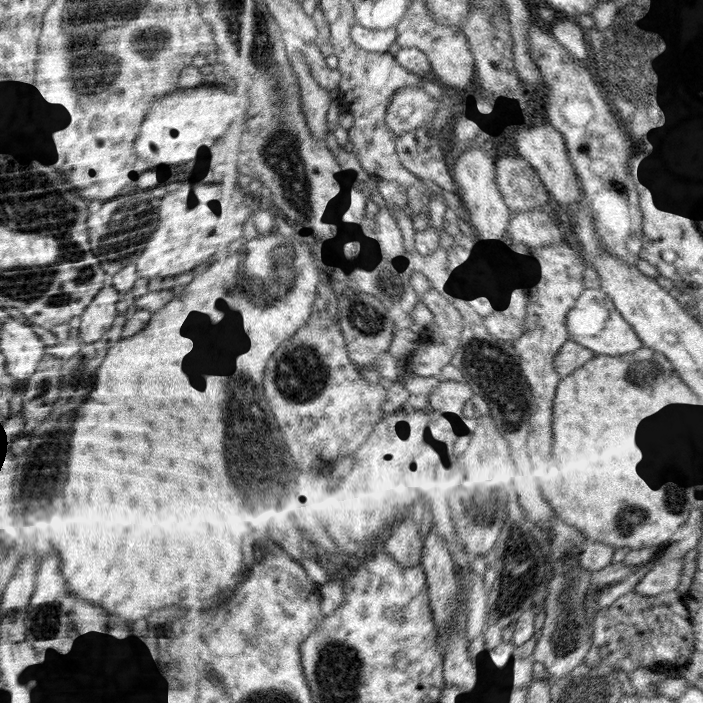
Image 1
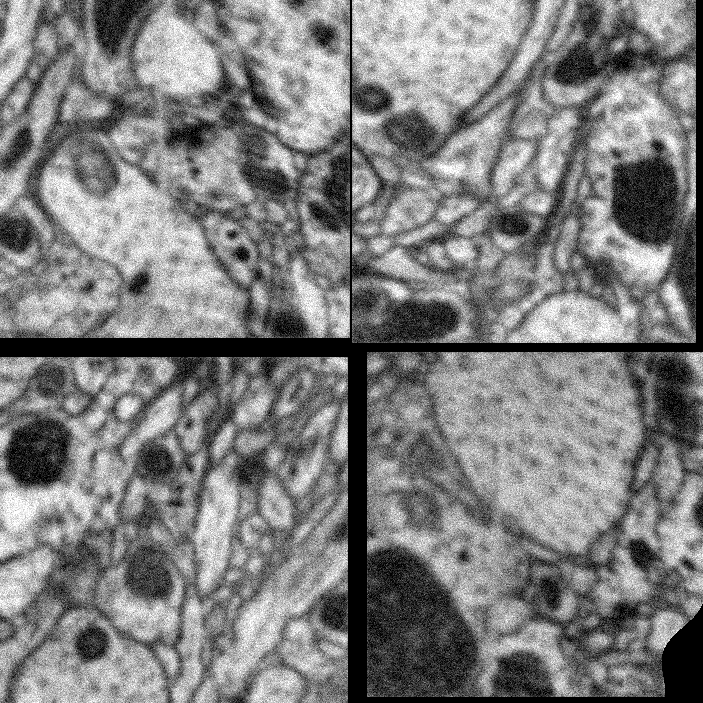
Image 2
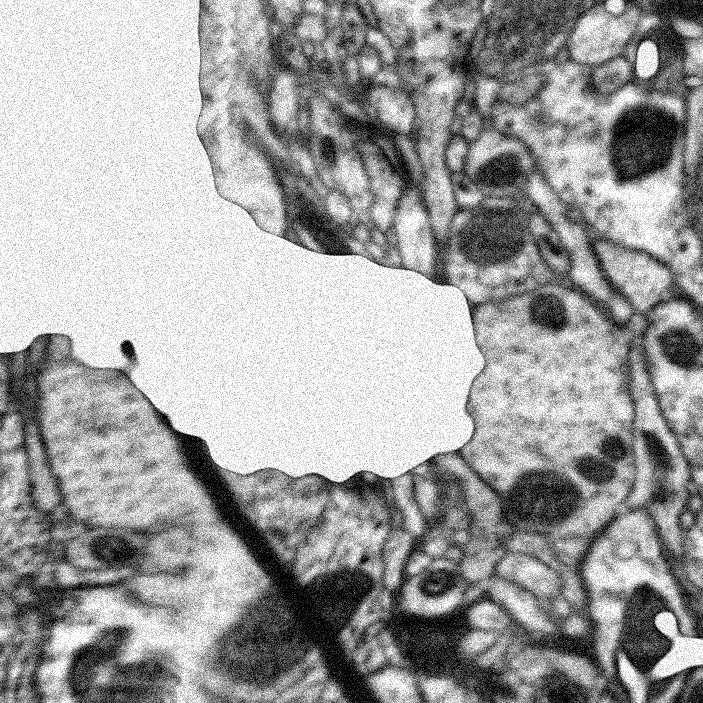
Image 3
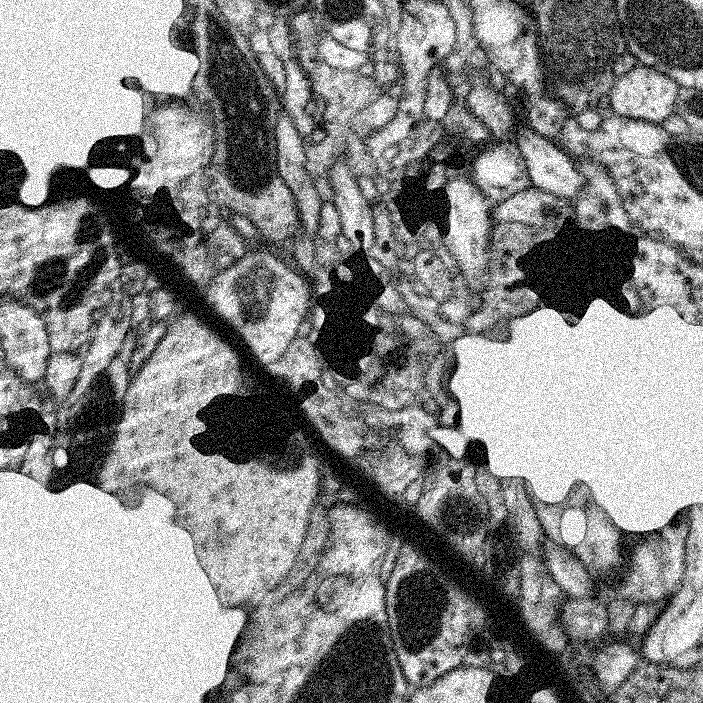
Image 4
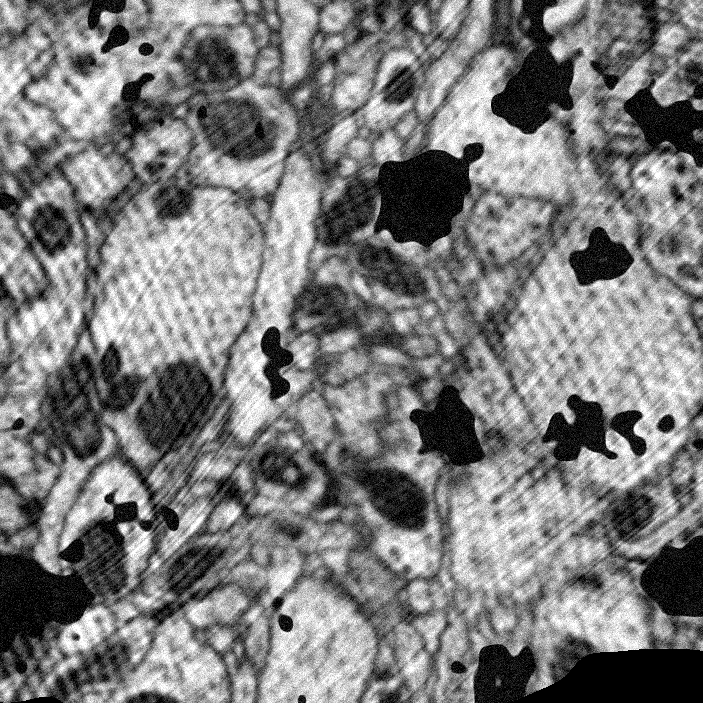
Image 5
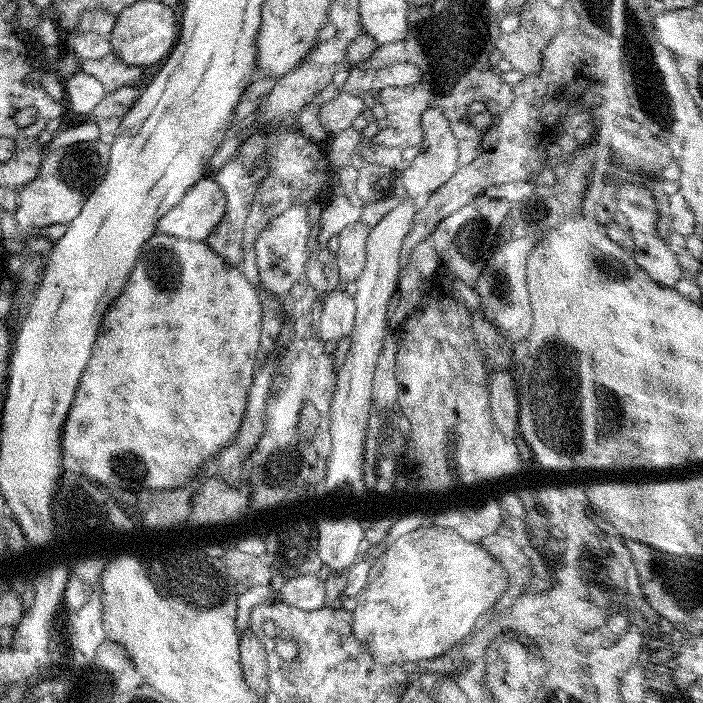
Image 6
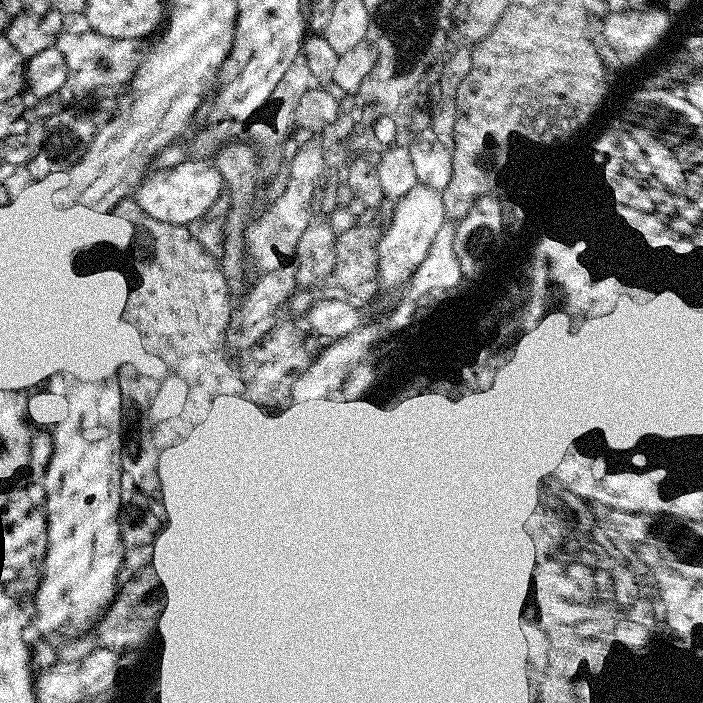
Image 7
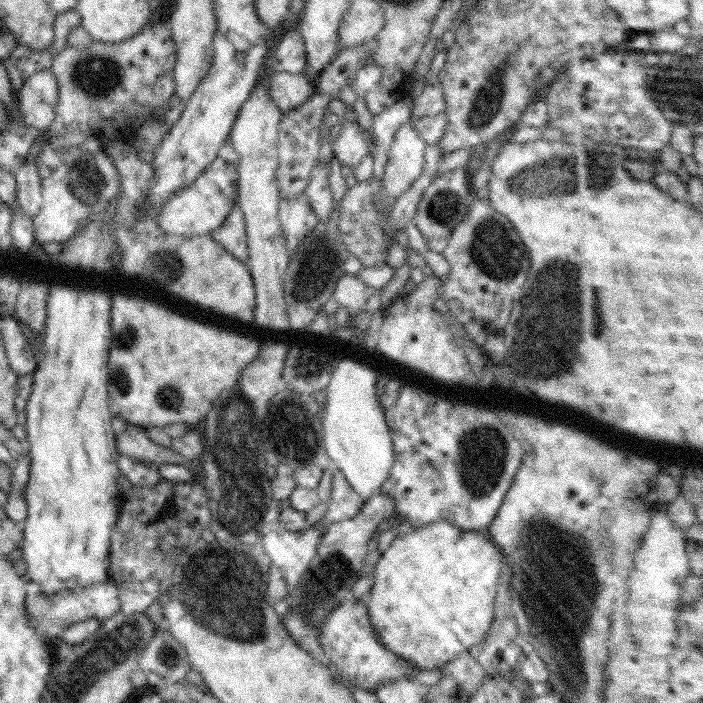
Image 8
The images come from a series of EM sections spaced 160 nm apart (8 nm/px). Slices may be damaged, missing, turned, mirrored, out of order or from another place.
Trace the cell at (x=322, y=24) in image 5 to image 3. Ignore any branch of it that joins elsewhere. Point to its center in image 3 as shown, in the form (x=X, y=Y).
(x=394, y=109)

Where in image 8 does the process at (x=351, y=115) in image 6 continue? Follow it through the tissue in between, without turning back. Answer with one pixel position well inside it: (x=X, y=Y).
(x=288, y=90)

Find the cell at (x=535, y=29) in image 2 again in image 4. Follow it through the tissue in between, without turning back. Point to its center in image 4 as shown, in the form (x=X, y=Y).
(x=574, y=580)

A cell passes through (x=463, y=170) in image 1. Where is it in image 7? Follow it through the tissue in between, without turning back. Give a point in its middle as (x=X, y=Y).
(x=350, y=22)

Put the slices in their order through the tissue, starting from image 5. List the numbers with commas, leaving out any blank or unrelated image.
5, 3, 2, 4, 1, 8, 7, 6

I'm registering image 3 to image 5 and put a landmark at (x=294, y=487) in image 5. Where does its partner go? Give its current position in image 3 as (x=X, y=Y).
(x=412, y=607)

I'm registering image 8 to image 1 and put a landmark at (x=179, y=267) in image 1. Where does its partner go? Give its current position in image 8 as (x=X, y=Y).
(x=628, y=147)

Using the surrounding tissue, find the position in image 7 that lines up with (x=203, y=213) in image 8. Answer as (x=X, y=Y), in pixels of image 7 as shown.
(x=189, y=213)

